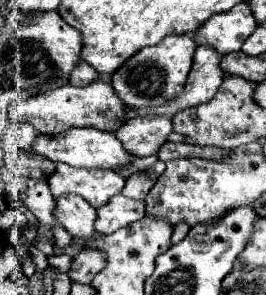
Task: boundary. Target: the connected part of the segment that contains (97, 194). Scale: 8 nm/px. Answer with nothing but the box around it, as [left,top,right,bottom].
[47,162,125,208]

